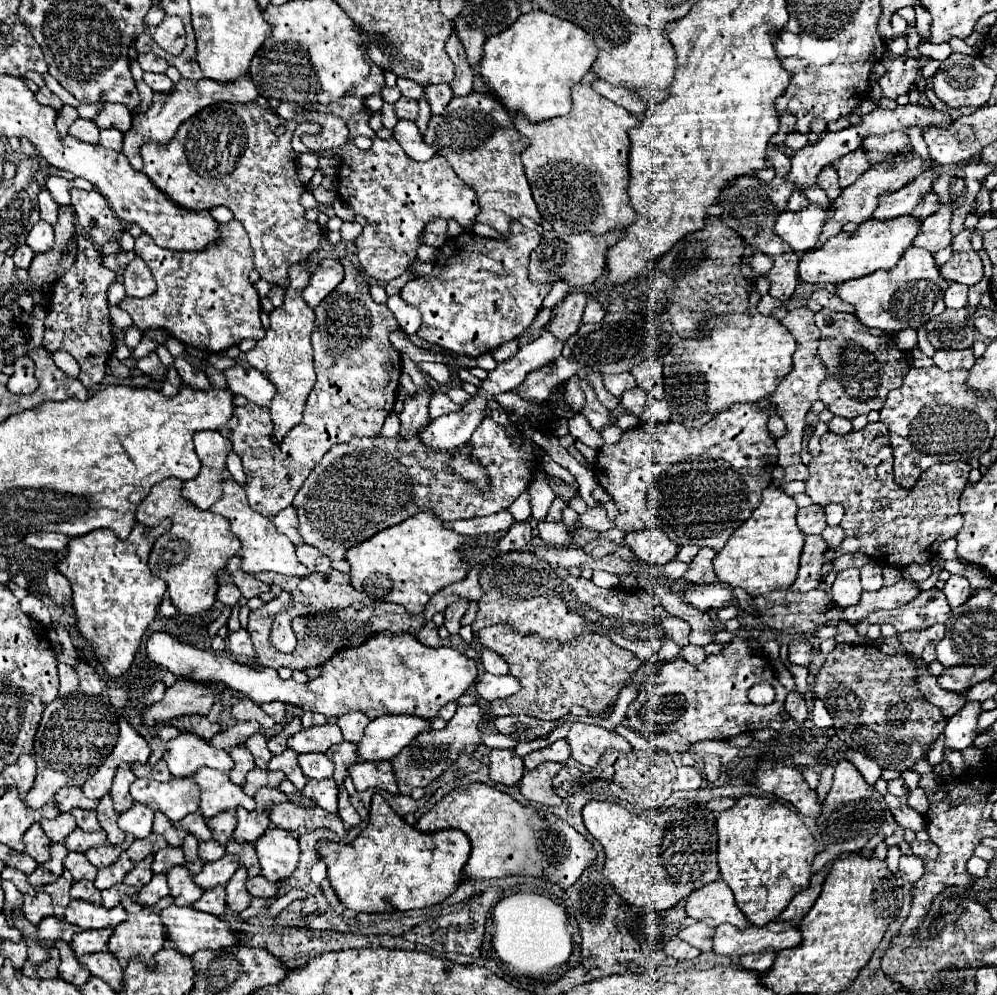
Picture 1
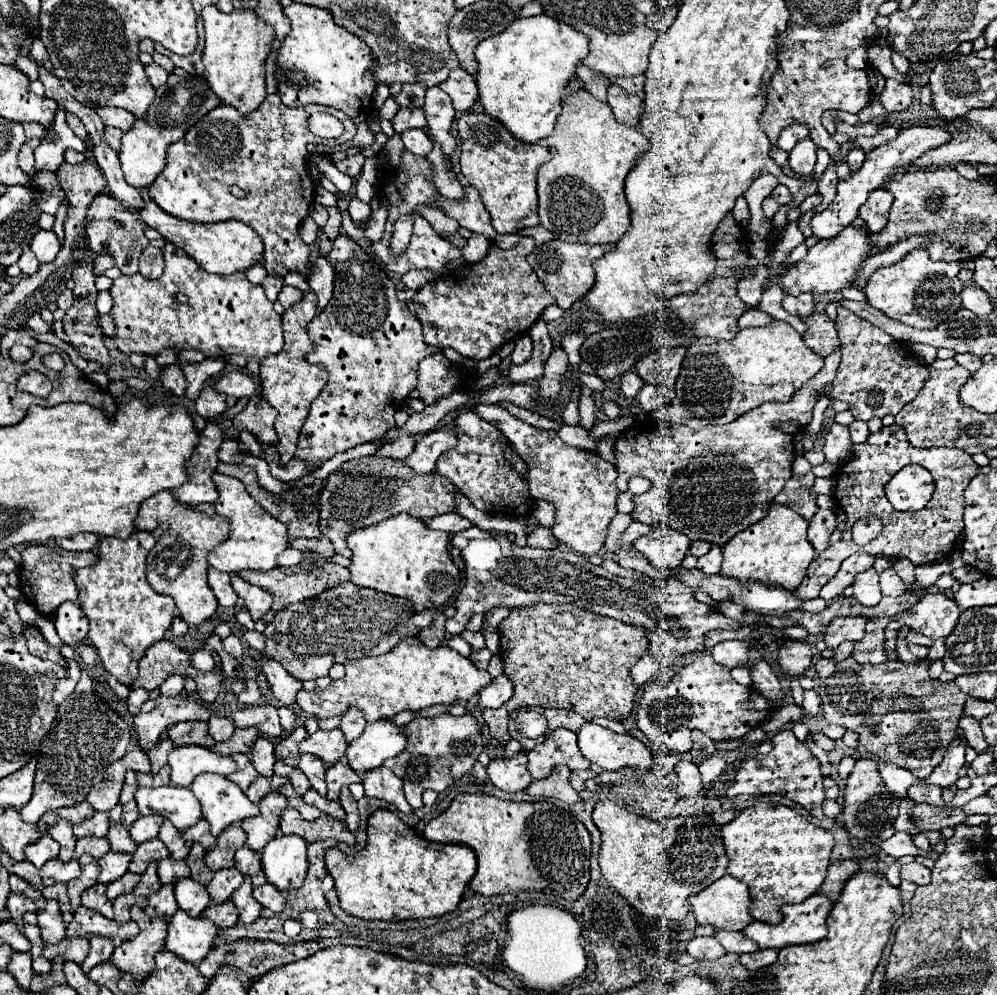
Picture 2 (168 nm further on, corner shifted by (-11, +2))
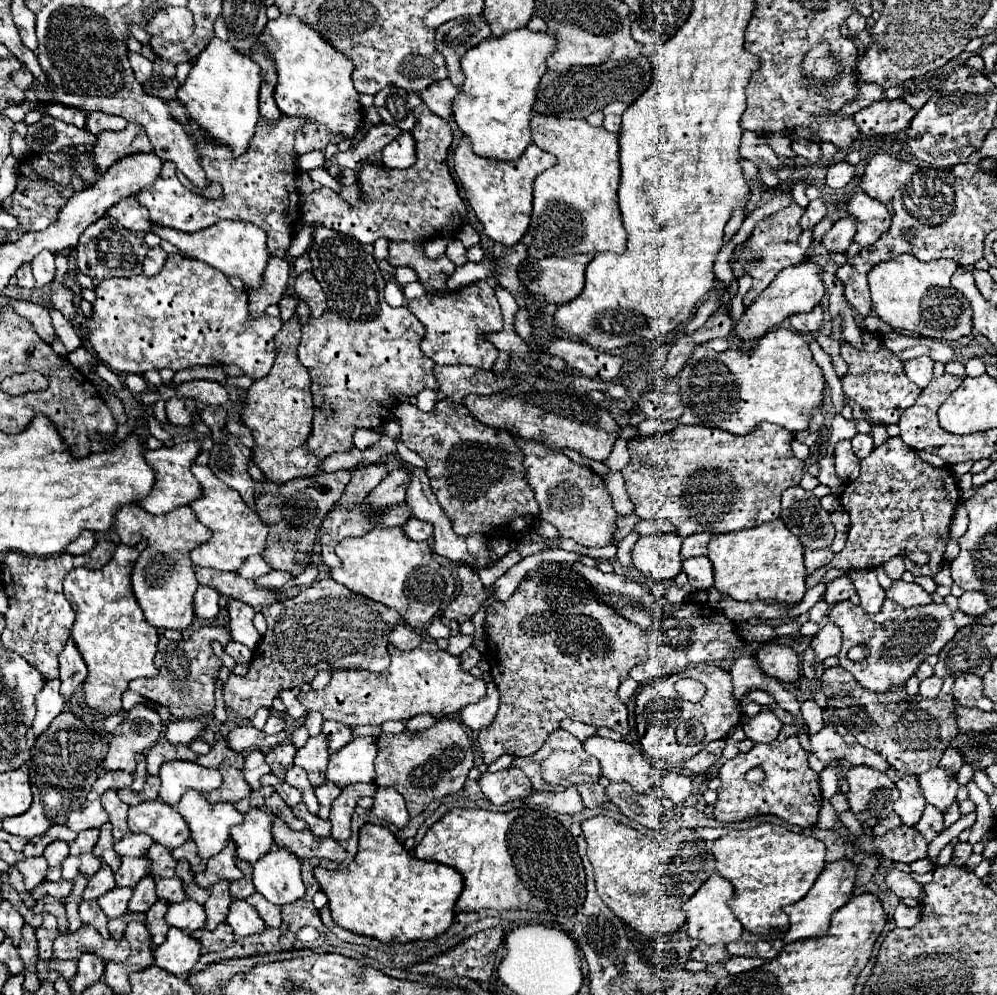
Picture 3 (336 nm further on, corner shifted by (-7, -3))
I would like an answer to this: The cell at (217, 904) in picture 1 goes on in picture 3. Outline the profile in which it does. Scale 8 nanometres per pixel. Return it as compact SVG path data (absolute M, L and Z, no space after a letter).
M223 922L221 926L217 926L217 930L209 932L209 930L197 930L191 934L195 940L201 942L201 946L207 950L207 952L219 952L219 950L225 950L229 948L233 942L235 942L235 936L231 934L229 926Z

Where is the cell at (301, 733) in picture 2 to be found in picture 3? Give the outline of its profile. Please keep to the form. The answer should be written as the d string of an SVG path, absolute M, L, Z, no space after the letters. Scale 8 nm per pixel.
M279 744L279 746L275 746L275 748L265 756L267 764L271 766L271 774L275 774L277 778L283 780L287 768L293 766L295 752L297 752L297 748L295 748L293 744Z

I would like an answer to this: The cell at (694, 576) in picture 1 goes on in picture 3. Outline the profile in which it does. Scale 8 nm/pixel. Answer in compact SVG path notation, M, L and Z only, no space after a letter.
M707 556L687 558L683 562L683 570L689 576L689 584L695 590L707 590L713 586L713 570L711 570L711 560Z

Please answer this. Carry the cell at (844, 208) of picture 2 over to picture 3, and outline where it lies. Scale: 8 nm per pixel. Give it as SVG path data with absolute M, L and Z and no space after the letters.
M843 216L843 220L835 222L833 228L831 228L831 232L825 234L823 246L829 252L843 254L843 252L849 250L851 242L853 242L853 234L855 234L855 220L849 218L849 216Z

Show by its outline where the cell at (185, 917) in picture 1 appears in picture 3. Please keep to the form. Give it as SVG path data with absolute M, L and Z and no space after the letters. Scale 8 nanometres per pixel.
M171 928L167 940L153 952L155 966L175 976L189 974L199 956L201 956L201 944L177 928Z

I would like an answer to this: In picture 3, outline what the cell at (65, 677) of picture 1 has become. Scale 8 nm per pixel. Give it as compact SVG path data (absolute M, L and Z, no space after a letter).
M59 680L45 682L43 690L35 698L35 706L37 706L37 714L33 718L33 734L35 736L43 734L49 728L49 724L53 722L53 718L65 710L65 702L59 692L59 684L61 684Z

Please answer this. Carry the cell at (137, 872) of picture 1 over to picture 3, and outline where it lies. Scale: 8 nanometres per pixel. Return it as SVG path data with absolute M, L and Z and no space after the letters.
M145 876L145 878L133 888L133 896L131 896L131 900L129 900L129 910L131 910L131 912L147 912L155 902L157 902L157 894L155 894L153 876Z

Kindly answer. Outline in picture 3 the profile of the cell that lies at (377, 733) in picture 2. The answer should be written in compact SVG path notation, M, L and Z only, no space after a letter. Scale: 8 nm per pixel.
M359 736L341 750L333 752L327 766L327 780L345 788L357 782L373 782L373 760L377 756L377 740L373 736Z

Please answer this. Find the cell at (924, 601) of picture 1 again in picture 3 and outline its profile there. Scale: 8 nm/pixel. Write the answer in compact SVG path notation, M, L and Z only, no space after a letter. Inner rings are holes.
M845 600L845 602L831 606L827 616L829 616L829 622L839 626L843 632L843 646L837 656L841 668L851 672L863 688L875 690L875 692L887 692L895 686L905 686L905 682L915 674L919 664L927 656L939 654L941 648L957 632L957 626L953 622L953 616L951 616L951 610L947 608L947 604L913 606L913 608L907 608L897 620L875 624L865 614L865 610L861 610L861 606L855 606L849 600ZM853 646L867 646L869 656L861 662L851 662L847 658L847 652Z

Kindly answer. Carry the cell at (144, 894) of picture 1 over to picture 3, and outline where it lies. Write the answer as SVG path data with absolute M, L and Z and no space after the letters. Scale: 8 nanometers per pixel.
M155 902L149 910L147 910L147 920L145 920L145 926L149 930L149 936L151 936L151 944L153 948L159 946L161 942L165 942L167 938L167 932L169 932L169 926L165 922L165 910L169 908L169 904L165 902Z

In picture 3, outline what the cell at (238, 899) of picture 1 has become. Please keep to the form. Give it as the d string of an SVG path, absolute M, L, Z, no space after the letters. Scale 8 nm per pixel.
M233 900L227 920L225 920L235 936L251 936L251 934L259 934L261 930L265 930L265 922L261 922L257 910L253 910L253 906L249 906L245 900Z

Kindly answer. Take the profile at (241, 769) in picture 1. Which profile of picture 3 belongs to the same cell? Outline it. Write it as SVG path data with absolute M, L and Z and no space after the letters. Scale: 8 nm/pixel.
M221 764L219 766L219 772L223 776L223 782L217 790L213 790L207 800L211 804L217 804L217 802L229 802L229 804L235 804L237 800L245 798L251 794L251 788L249 784L243 780L243 774L241 770L235 770L233 766L229 764Z

